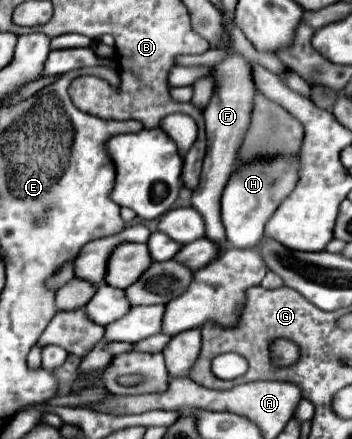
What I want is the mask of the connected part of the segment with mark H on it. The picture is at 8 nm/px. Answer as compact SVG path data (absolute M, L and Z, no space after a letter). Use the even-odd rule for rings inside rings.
M299 156L273 158L271 162L249 162L233 170L223 196L221 196L221 220L227 232L227 242L233 248L253 248L263 238L263 228L273 216L277 206L293 192L299 178Z

